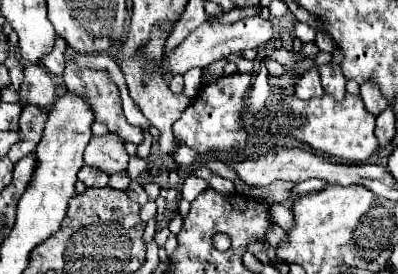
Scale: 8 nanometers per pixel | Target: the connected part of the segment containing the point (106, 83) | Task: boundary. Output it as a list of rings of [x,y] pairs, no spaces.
[[[66,57],[66,69],[64,69],[64,83],[66,83],[66,71],[68,71],[68,85],[66,89],[72,91],[72,93],[78,93],[82,97],[86,97],[86,103],[90,103],[90,109],[94,111],[94,119],[108,125],[108,129],[112,133],[118,133],[124,141],[128,143],[136,143],[140,145],[144,141],[144,135],[142,135],[142,129],[140,127],[134,127],[126,121],[124,113],[122,113],[122,99],[120,99],[120,91],[116,87],[116,83],[112,83],[112,79],[108,77],[106,71],[84,71],[84,69],[78,69],[72,65],[70,57]]]

